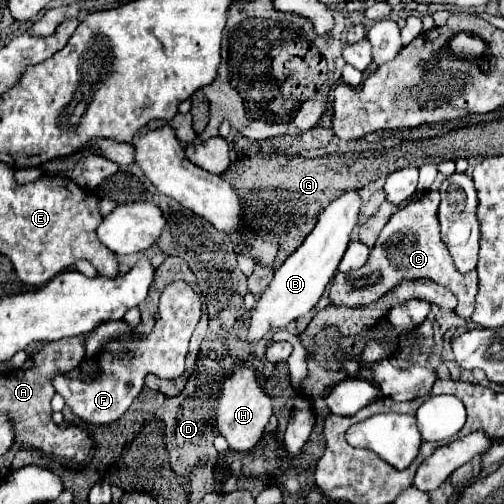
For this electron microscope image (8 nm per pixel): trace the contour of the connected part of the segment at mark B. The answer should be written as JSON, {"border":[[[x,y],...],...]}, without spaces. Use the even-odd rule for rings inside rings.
{"border":[[[350,192],[350,194],[342,194],[340,198],[336,198],[318,216],[316,228],[306,236],[302,246],[296,248],[296,252],[292,252],[280,268],[276,268],[270,286],[262,292],[250,316],[248,334],[246,334],[246,340],[250,344],[256,344],[258,340],[262,340],[268,332],[272,332],[272,328],[284,328],[292,320],[302,318],[318,304],[328,282],[334,278],[338,262],[342,260],[342,254],[350,242],[350,232],[356,226],[358,210],[362,206],[360,202],[362,202],[360,192]]]}

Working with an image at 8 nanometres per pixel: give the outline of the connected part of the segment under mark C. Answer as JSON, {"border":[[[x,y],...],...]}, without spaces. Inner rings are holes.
{"border":[[[426,192],[420,198],[398,208],[390,216],[388,224],[382,228],[376,246],[370,252],[368,262],[352,274],[340,274],[340,272],[336,274],[336,278],[330,284],[330,302],[340,306],[366,306],[380,300],[402,280],[432,280],[456,294],[458,298],[456,316],[468,320],[472,316],[474,296],[478,292],[476,270],[460,274],[452,266],[448,248],[444,246],[444,242],[440,242],[440,226],[436,214],[438,204],[440,204],[440,194]]]}

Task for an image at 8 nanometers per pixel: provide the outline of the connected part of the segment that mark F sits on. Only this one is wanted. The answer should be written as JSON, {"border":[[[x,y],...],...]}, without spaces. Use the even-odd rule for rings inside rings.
{"border":[[[172,282],[164,288],[160,296],[160,318],[158,332],[150,332],[148,336],[124,334],[118,340],[110,340],[104,350],[98,352],[96,360],[100,372],[94,380],[58,380],[54,378],[56,392],[66,400],[66,404],[78,414],[82,420],[102,426],[116,422],[132,404],[132,400],[140,394],[144,386],[144,378],[148,374],[156,374],[160,378],[172,380],[184,372],[184,358],[188,352],[190,336],[200,320],[200,296],[192,290],[188,282]]]}

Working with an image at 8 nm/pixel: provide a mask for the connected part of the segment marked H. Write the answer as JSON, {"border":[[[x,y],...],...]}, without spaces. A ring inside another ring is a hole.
{"border":[[[238,368],[232,376],[226,378],[216,410],[216,426],[220,434],[228,440],[230,450],[250,452],[262,440],[270,416],[272,416],[272,400],[264,392],[264,388],[256,382],[256,372],[252,372],[250,368]]]}

